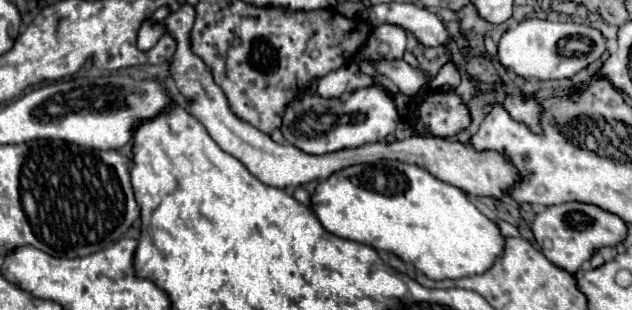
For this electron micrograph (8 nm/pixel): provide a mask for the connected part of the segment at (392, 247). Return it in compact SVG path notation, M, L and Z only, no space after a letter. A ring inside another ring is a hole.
M378 160L374 164L354 164L334 172L330 178L318 182L310 208L322 222L322 226L340 238L354 240L374 250L396 254L402 262L410 262L416 270L424 272L430 280L464 278L486 272L496 256L504 250L504 238L498 226L486 218L460 188L438 180L428 170L414 164L402 164L398 160Z

